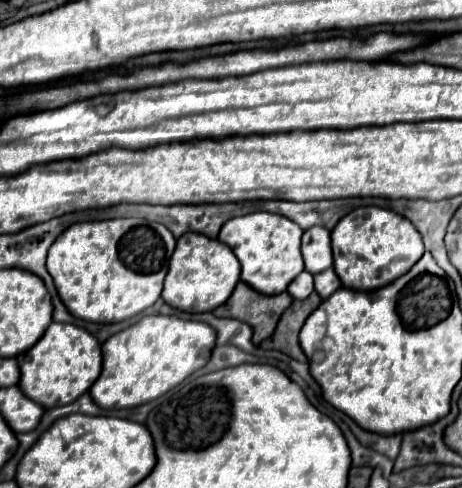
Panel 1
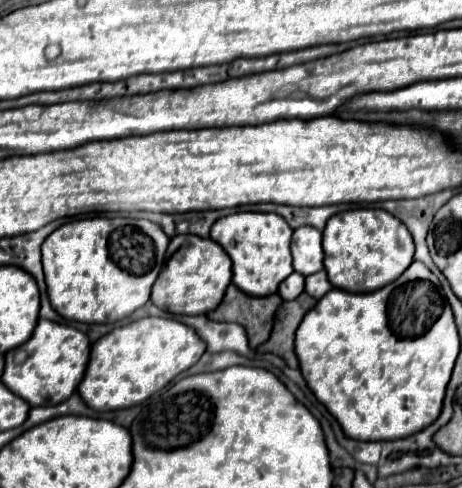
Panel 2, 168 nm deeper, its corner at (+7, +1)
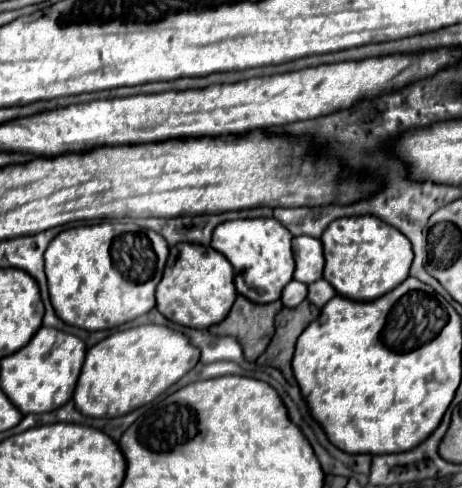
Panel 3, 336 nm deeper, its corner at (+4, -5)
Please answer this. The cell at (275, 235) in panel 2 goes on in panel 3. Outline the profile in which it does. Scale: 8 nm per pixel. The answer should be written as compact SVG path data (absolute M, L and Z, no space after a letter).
M274 218L222 222L212 236L212 248L222 252L234 266L234 284L238 294L256 304L278 300L282 288L294 278L292 234Z

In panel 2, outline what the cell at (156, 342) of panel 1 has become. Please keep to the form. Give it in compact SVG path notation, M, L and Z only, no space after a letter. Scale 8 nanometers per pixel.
M141 318L115 328L91 346L89 364L77 394L93 410L121 410L141 404L169 384L177 374L191 368L205 352L205 342L189 326L171 318Z

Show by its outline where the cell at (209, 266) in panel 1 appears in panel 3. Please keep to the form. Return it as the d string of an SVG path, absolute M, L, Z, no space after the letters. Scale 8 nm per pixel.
M176 244L170 248L164 276L156 286L156 308L168 320L190 328L208 328L224 320L234 298L234 268L220 252L200 244Z

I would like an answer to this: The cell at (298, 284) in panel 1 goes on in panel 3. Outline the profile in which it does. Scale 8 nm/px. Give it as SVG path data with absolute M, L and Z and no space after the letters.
M292 280L292 282L288 282L286 288L282 290L282 298L280 298L280 300L282 300L284 306L294 308L294 306L298 306L298 304L306 298L306 292L308 292L308 288L306 288L302 282Z

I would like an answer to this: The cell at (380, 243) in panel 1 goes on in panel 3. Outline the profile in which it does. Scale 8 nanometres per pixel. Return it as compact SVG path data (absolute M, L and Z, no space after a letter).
M352 216L352 218L338 218L334 220L322 234L322 246L324 246L324 278L336 288L336 294L350 298L350 300L374 300L396 288L408 278L410 266L412 266L412 244L410 240L398 230L386 224L384 220L376 216Z

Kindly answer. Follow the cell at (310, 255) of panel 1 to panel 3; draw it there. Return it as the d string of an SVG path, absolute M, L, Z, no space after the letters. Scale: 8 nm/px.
M296 236L294 238L294 258L296 258L296 272L294 272L296 280L304 284L312 284L322 278L324 250L318 238Z

